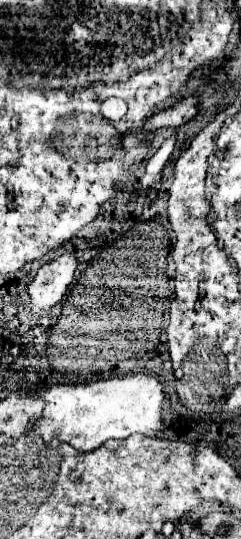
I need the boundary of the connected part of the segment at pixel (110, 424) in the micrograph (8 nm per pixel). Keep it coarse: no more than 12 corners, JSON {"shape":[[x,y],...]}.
{"shape":[[150,374],[40,392],[28,434],[92,452],[158,436],[162,384]]}

